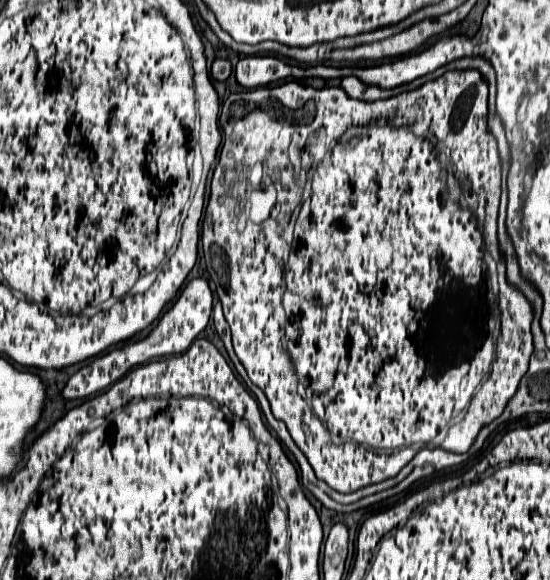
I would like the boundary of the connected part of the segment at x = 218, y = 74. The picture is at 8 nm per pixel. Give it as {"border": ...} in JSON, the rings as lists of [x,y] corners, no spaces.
{"border":[[[215,59],[211,65],[211,77],[217,81],[225,81],[231,73],[231,63],[227,59]]]}

